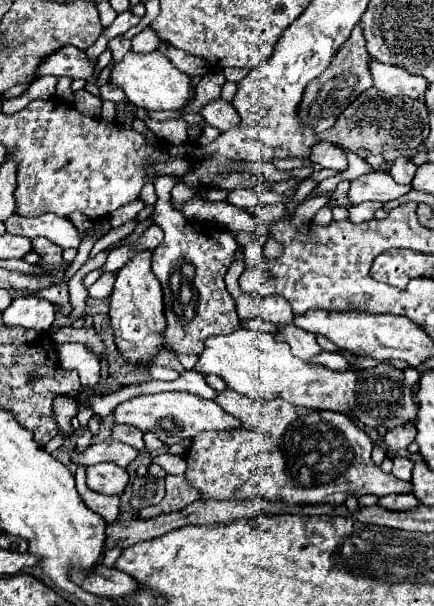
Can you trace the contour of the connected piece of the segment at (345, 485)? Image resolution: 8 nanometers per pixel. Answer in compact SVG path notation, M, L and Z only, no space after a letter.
M225 389L223 393L219 393L217 403L219 403L223 409L231 411L231 415L235 415L235 417L243 423L243 427L237 429L237 431L221 431L221 433L209 431L209 433L199 433L199 435L193 439L193 445L191 445L191 449L189 449L187 455L189 455L189 457L191 457L191 455L203 455L203 457L207 457L207 459L205 459L205 461L201 461L201 459L189 459L189 461L187 461L189 467L187 467L185 477L189 479L189 483L191 483L195 489L199 489L199 491L203 493L203 499L247 499L247 497L259 495L259 497L265 497L265 499L285 501L285 503L305 503L305 505L307 505L307 503L315 503L315 505L319 505L319 503L329 503L329 505L341 505L341 503L345 503L345 499L347 499L349 495L361 497L361 495L371 493L371 495L383 497L383 495L391 495L391 493L411 493L411 483L399 481L399 479L393 477L391 473L383 473L381 467L377 467L377 465L373 463L373 459L371 459L371 449L373 449L371 439L369 439L359 427L355 427L355 425L349 421L349 417L343 415L343 413L335 413L335 411L313 411L313 409L305 409L305 407L295 407L295 405L283 401L283 399L255 401L255 399L249 399L249 397L245 397L245 395L235 393L235 391L231 391L231 389Z

